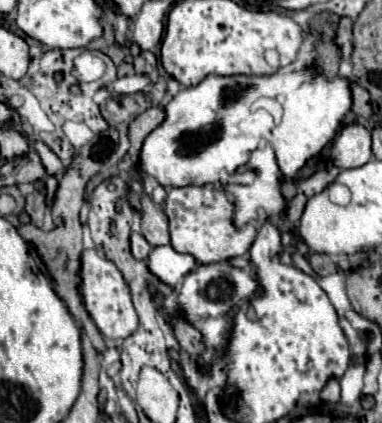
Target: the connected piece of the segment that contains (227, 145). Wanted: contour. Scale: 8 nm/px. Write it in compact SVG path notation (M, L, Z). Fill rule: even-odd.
M314 64L304 66L300 70L288 74L270 74L270 76L206 76L198 86L180 90L170 104L164 106L166 118L164 122L150 132L144 140L140 152L140 170L148 176L154 176L164 188L188 186L188 184L250 184L254 180L254 172L246 170L246 162L250 152L258 148L258 140L266 138L274 152L280 172L286 178L294 178L306 162L322 152L322 148L342 130L342 120L352 110L352 80L346 76L328 78ZM258 98L276 98L284 108L284 116L280 126L260 128L256 120L252 120L250 106Z

